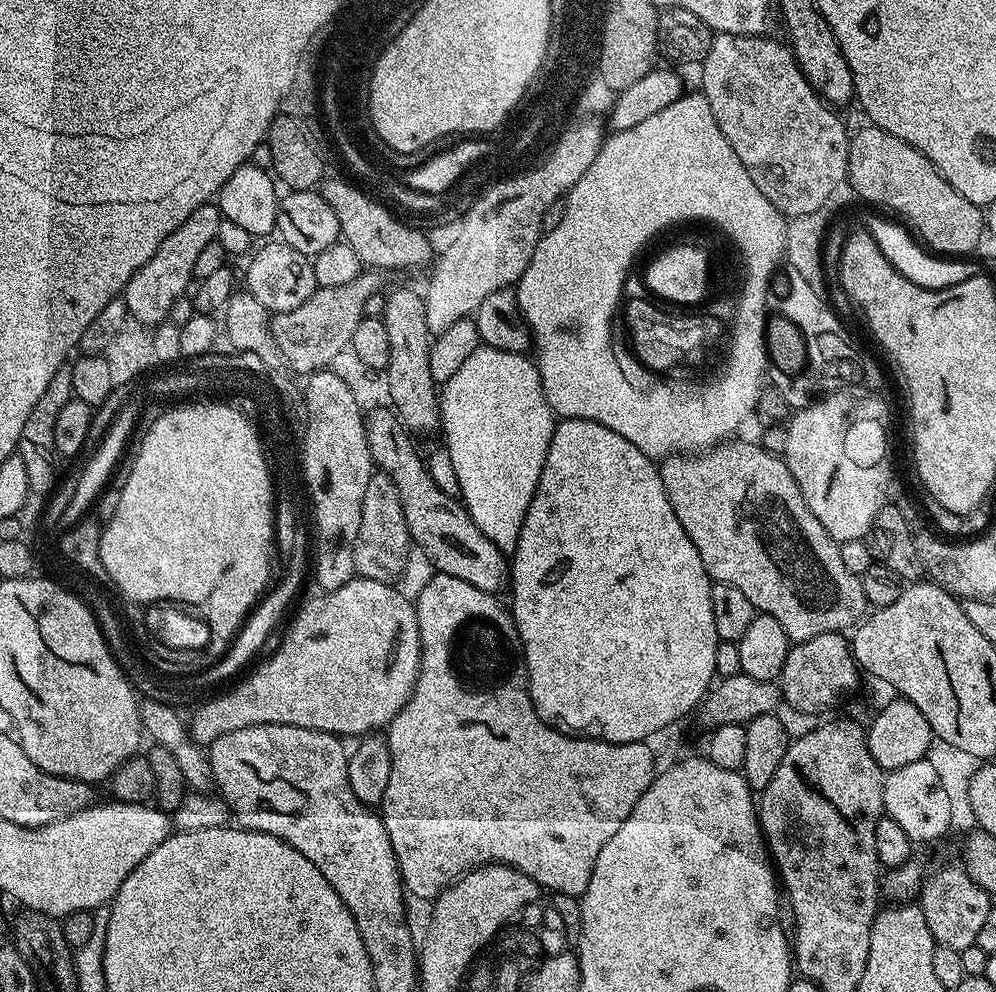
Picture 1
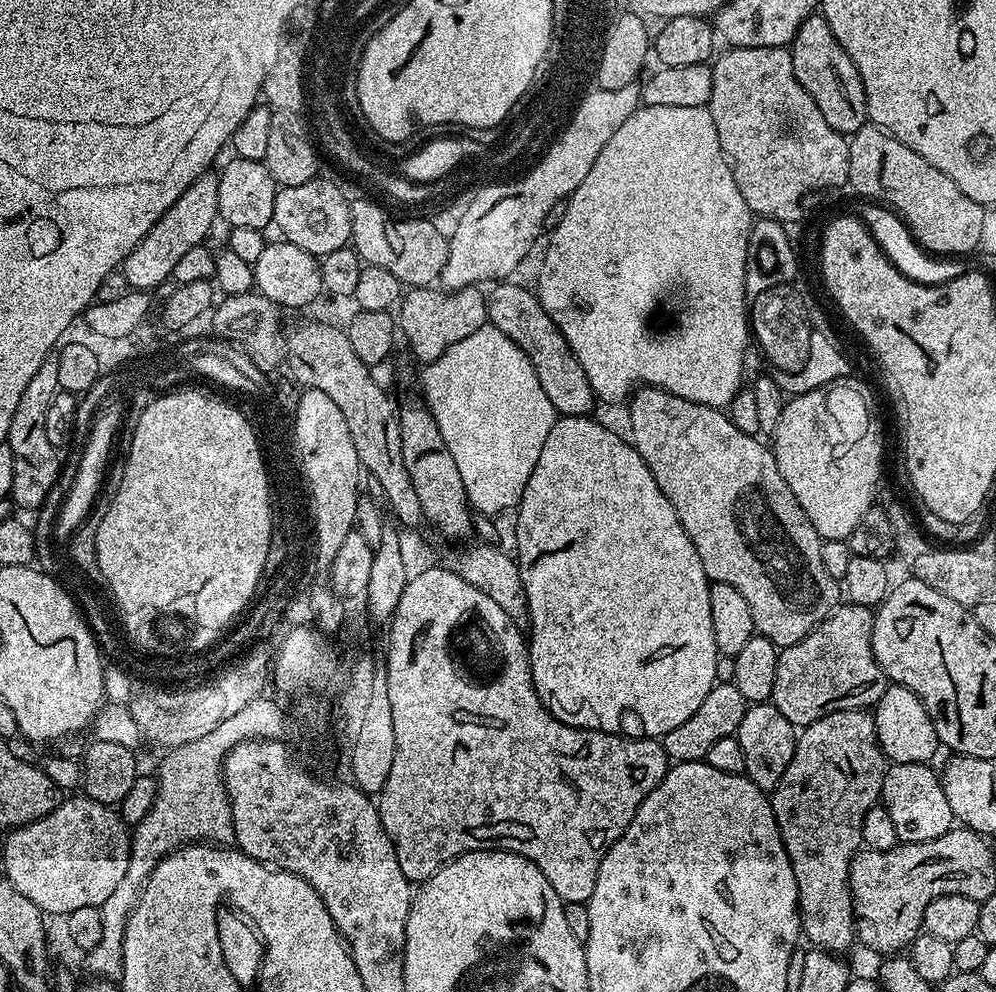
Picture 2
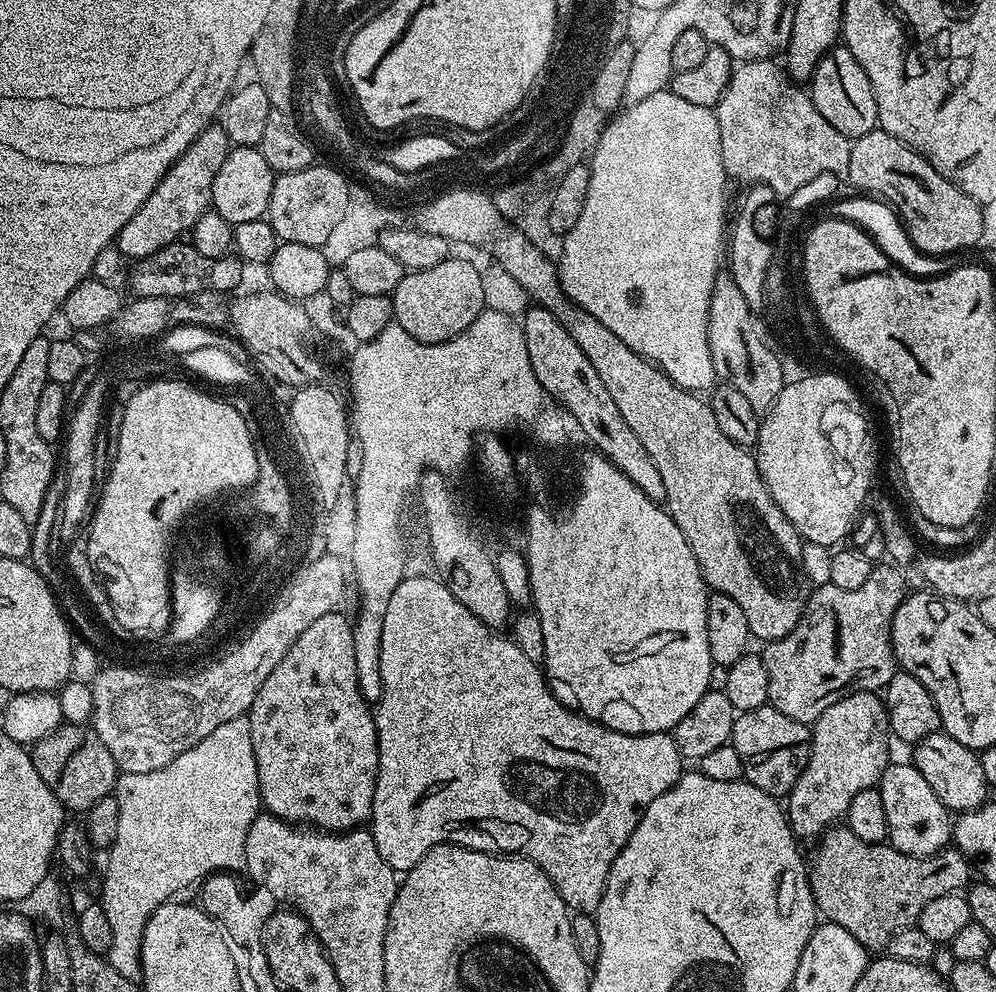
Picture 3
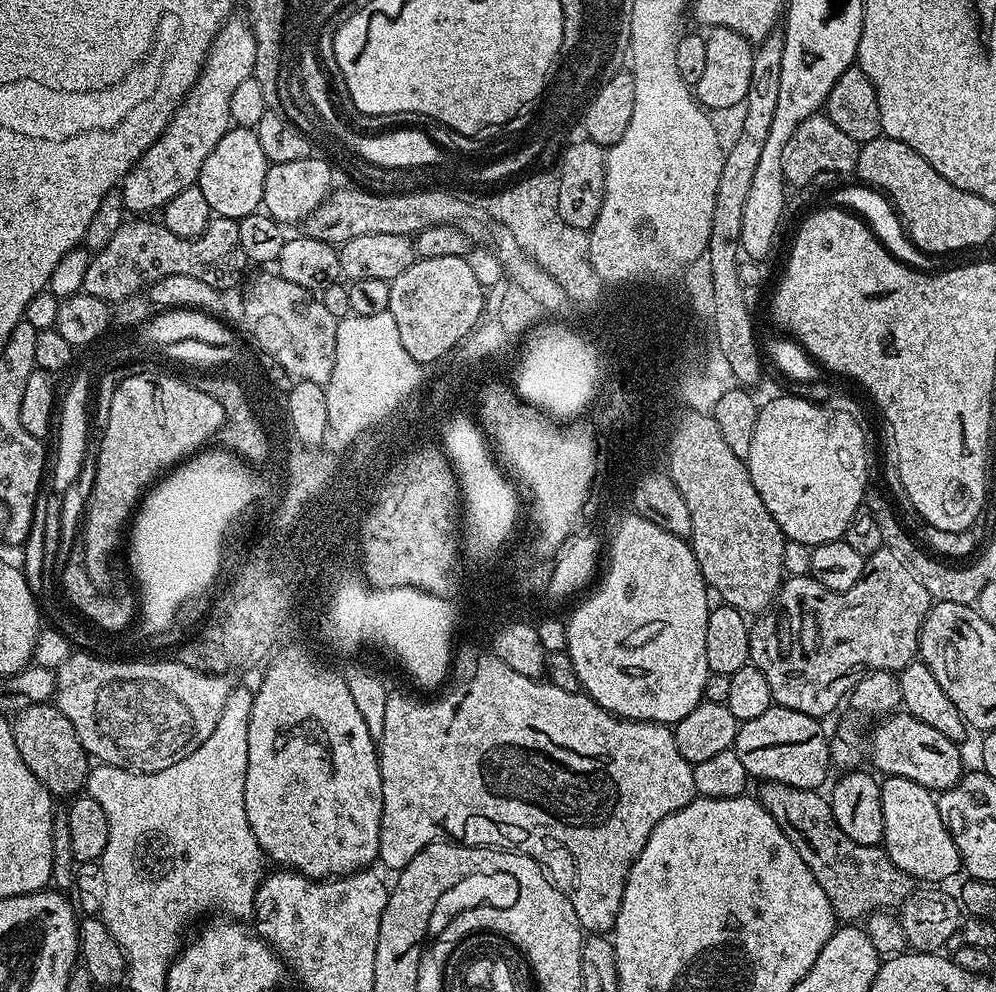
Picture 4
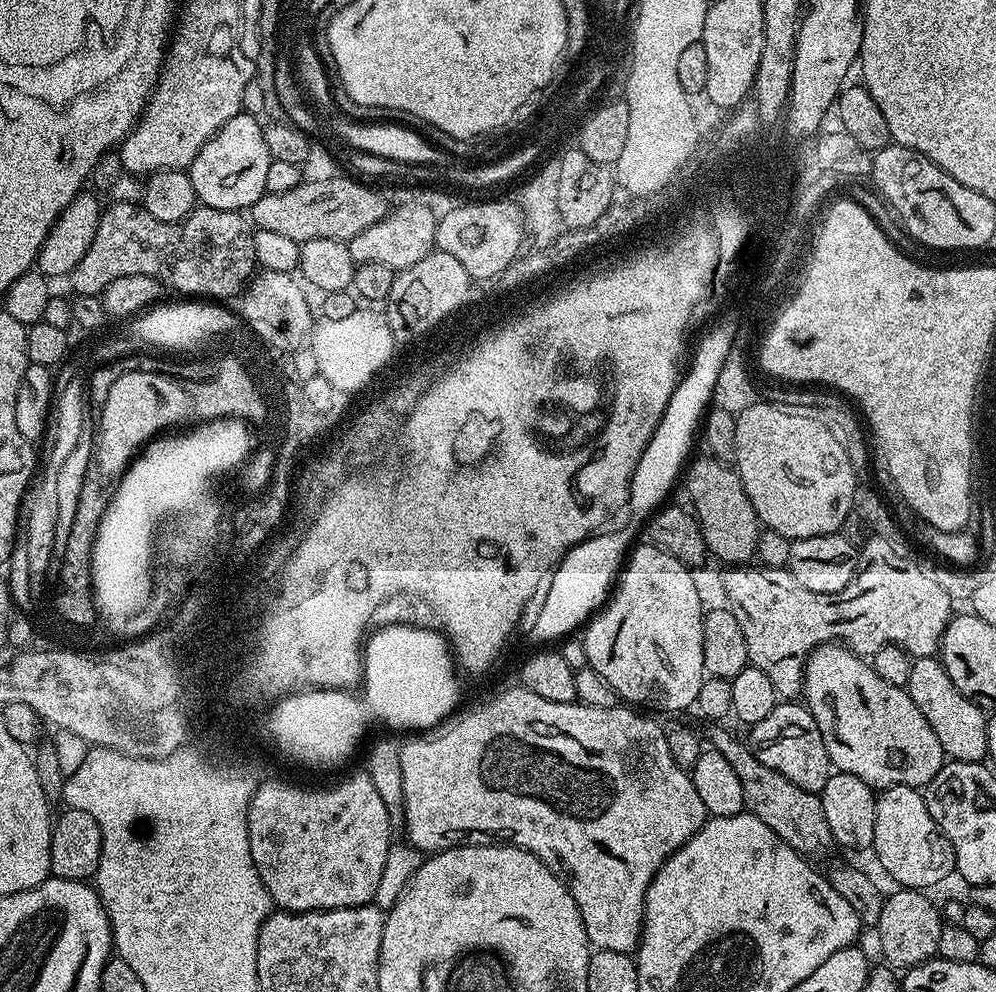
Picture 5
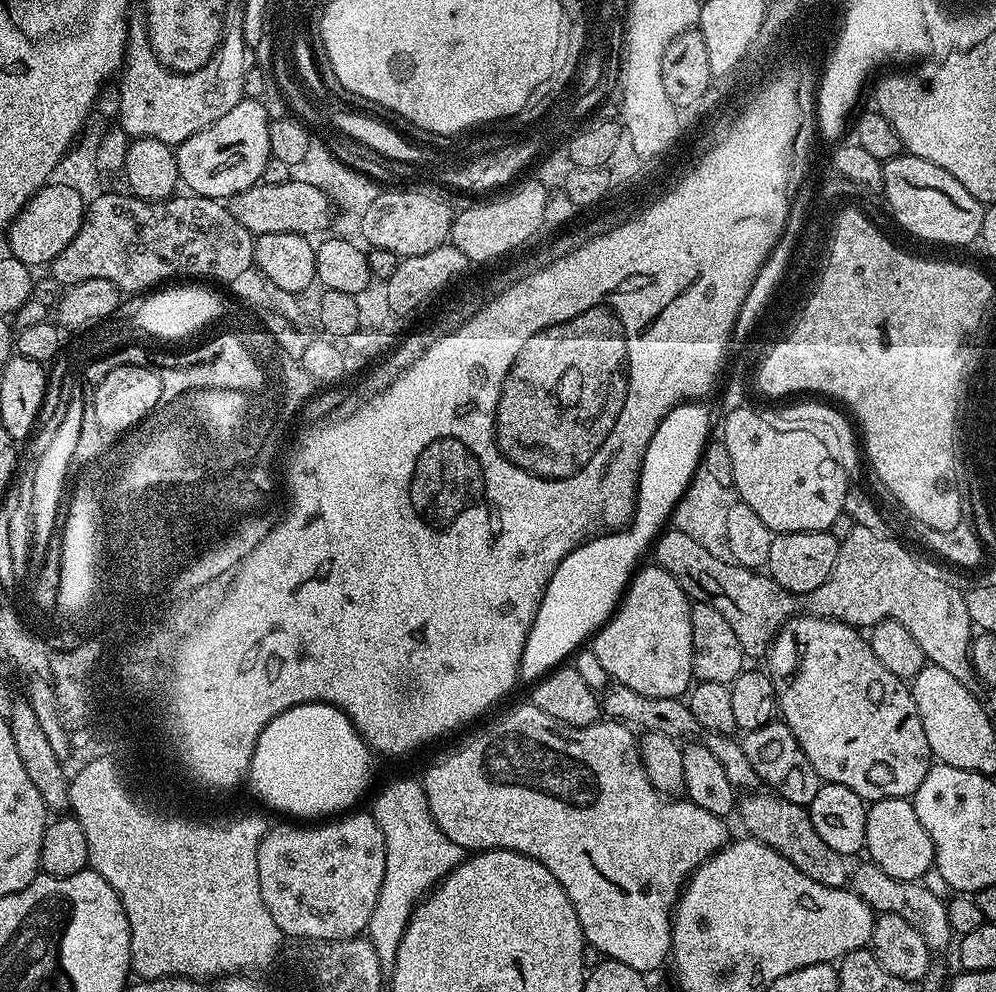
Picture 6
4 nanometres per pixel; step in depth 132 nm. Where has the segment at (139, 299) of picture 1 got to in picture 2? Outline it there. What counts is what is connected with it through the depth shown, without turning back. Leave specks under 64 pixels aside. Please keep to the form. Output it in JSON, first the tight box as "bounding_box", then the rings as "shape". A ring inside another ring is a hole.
{"bounding_box":[122,171,220,290],"shape":[[[215,171],[203,172],[162,214],[162,218],[134,246],[134,250],[124,259],[122,271],[129,289],[132,290],[155,290],[159,284],[169,283],[174,266],[188,253],[189,250],[201,247],[205,243],[208,231],[212,228],[212,223],[217,223],[220,207],[218,206],[218,182],[219,175]]]}

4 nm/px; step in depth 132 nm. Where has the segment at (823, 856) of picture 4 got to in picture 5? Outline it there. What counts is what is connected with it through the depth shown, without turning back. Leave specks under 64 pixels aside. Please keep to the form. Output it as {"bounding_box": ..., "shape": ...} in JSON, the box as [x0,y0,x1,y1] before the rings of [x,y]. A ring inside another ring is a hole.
{"bounding_box":[708,726,834,858],"shape":[[[712,726],[708,732],[708,740],[715,751],[730,762],[734,774],[738,774],[738,782],[742,782],[742,798],[744,807],[756,816],[778,838],[782,838],[794,851],[805,858],[820,856],[828,847],[833,847],[834,841],[830,834],[830,826],[826,826],[826,814],[822,814],[822,802],[819,795],[810,790],[802,790],[802,786],[794,786],[790,778],[782,778],[778,770],[770,770],[770,766],[762,766],[758,758],[754,758],[752,749],[743,739],[731,736],[724,726]]]}

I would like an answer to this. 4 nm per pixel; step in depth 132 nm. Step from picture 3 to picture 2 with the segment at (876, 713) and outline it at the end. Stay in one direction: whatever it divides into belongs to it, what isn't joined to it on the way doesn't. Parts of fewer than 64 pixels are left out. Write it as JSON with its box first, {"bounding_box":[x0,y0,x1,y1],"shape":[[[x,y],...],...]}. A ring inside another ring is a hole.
{"bounding_box":[771,708,885,954],"shape":[[[859,708],[842,710],[818,718],[818,722],[807,725],[799,733],[794,758],[790,758],[790,766],[786,766],[786,774],[782,774],[778,786],[771,789],[774,818],[782,834],[786,854],[794,866],[794,882],[798,882],[802,936],[817,949],[844,954],[856,940],[856,915],[848,885],[850,866],[864,843],[862,820],[866,818],[866,810],[878,803],[884,791],[885,771],[884,752],[876,737],[875,715]]]}

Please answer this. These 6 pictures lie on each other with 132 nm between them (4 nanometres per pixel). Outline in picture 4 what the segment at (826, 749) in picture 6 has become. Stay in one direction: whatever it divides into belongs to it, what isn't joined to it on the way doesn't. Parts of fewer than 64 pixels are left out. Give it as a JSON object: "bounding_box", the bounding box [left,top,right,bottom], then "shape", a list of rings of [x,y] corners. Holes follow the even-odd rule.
{"bounding_box":[870,710,966,794],"shape":[[[903,710],[885,715],[877,724],[880,725],[872,732],[872,744],[870,740],[871,767],[877,773],[910,778],[910,782],[918,782],[918,786],[926,786],[934,794],[953,788],[960,781],[966,765],[960,761],[957,741],[946,738],[946,734],[938,734],[934,726],[918,722],[918,718],[909,716]]]}

